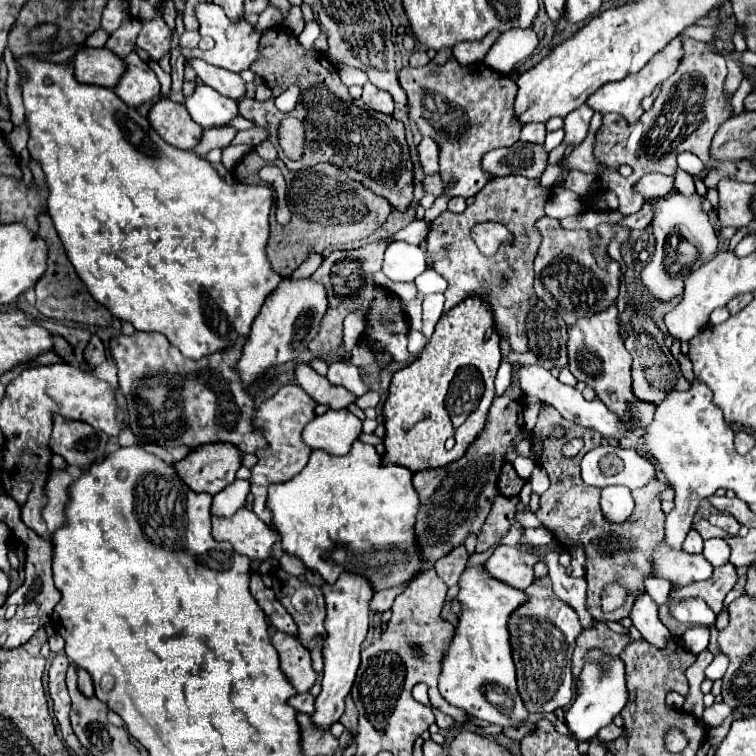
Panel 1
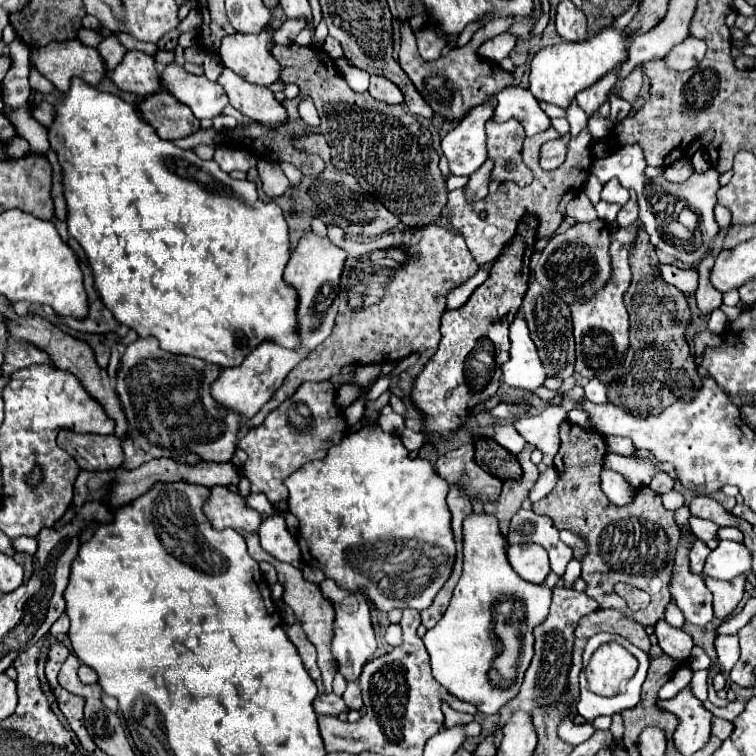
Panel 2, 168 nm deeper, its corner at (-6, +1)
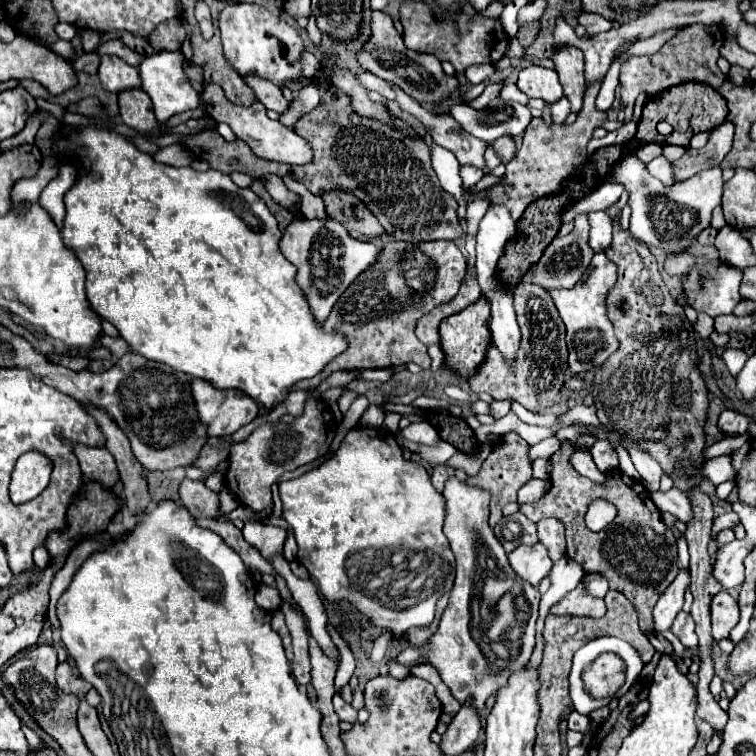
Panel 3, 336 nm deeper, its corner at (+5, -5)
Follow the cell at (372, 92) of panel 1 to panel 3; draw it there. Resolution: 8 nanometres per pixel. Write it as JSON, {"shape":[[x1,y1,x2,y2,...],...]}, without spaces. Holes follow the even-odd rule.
{"shape":[[362,73,358,79,360,79,360,83,362,83,368,91,376,91,376,93,380,93,380,95,388,97,390,101,392,101,392,99,396,99,394,89,392,89,384,79,380,79,380,77,372,75,372,73]]}

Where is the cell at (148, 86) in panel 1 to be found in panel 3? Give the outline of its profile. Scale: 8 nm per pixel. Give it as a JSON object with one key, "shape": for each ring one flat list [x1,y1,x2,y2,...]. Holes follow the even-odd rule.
{"shape":[[102,55,100,57,98,77,100,77,102,87,110,93,120,93,124,89,140,87,138,69,128,65,120,57,114,57,114,55]]}

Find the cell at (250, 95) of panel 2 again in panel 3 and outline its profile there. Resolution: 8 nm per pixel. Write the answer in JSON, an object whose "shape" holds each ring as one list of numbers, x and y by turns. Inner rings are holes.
{"shape":[[204,87,202,105,204,105,204,111,212,119,216,119,218,123,230,125,232,131,238,135,238,139,246,141,250,145,250,149,262,159,290,163,290,165,306,165,314,157,310,143,306,139,302,139,300,135,296,135,294,129,284,127,280,121,272,121,266,115,266,107,262,103,254,103,252,107,236,107,234,103,228,103,228,99,224,99,224,93,220,91,220,87]]}

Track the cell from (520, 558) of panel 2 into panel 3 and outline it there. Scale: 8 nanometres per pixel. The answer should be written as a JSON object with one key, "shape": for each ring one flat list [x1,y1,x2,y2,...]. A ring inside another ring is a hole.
{"shape":[[542,543,520,545,512,553,508,553,508,559,510,559,510,565,516,571,516,575,526,579,534,587,540,585,540,581,550,573,550,569,554,565]]}

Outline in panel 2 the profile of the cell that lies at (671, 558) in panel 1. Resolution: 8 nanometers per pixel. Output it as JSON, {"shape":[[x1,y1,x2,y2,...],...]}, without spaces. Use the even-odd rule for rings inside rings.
{"shape":[[719,541,719,547,713,549,703,565,703,575,713,579,731,579,739,573,751,569,751,555,743,543]]}

